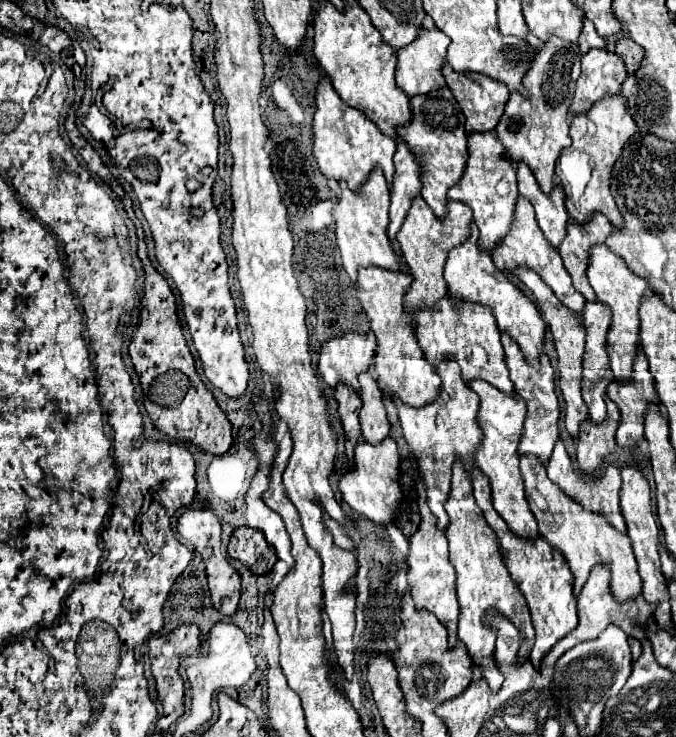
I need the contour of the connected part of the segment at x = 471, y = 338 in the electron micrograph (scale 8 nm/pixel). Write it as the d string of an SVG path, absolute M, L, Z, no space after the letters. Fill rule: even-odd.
M445 295L431 309L419 309L415 313L415 323L417 323L415 331L419 345L425 357L429 359L429 363L437 367L439 361L453 359L459 363L465 381L485 379L487 383L495 385L507 395L515 391L505 365L505 353L499 341L497 323L489 307L481 303L465 303L463 299L453 299L451 295ZM484 353L487 353L487 357L484 357Z

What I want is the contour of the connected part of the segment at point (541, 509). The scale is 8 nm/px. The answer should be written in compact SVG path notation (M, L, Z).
M519 455L521 461L521 475L525 481L525 495L531 507L531 513L537 519L539 533L551 543L551 547L557 547L563 551L573 575L575 575L575 595L581 591L581 585L587 581L589 571L597 563L609 563L613 571L611 589L613 595L619 601L635 599L641 595L641 577L637 573L637 561L633 555L631 539L627 533L617 531L611 527L611 523L593 511L587 511L581 507L575 499L565 495L551 479L547 479L545 465L535 455Z

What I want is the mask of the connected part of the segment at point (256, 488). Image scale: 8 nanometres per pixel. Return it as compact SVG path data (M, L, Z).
M261 463L259 471L255 473L251 487L245 495L247 525L263 531L267 543L277 551L277 557L283 559L289 567L293 567L291 541L289 541L289 535L285 531L285 525L281 523L281 517L275 511L271 511L261 499L263 491L267 489L267 483L269 483L269 465Z

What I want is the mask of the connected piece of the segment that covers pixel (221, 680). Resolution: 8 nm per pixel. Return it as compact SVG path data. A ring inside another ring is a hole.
M225 621L215 623L207 643L209 643L209 651L205 655L189 657L187 667L185 667L187 679L191 683L191 711L211 711L213 693L219 693L227 687L243 687L249 681L251 673L255 671L255 659L249 649L247 635L237 625L225 623ZM215 683L219 683L219 685L215 685ZM199 685L203 687L203 691L199 691ZM203 695L207 699L203 699Z

